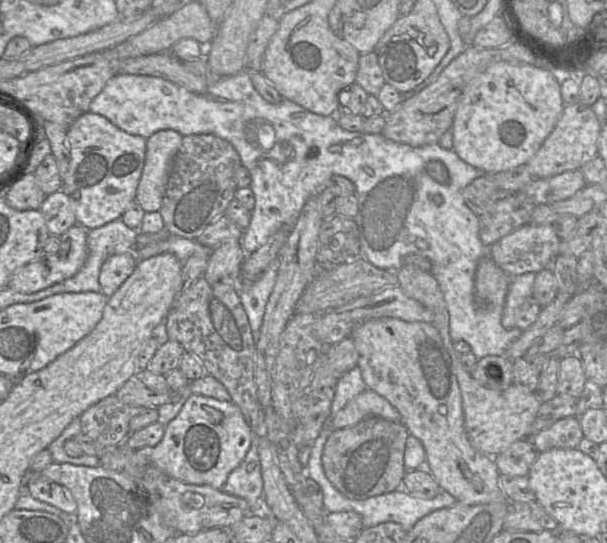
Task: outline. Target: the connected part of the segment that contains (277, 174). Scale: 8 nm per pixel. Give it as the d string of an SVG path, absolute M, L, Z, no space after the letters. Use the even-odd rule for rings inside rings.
M246 69L232 76L214 78L214 81L209 82L207 92L202 95L194 94L183 86L177 85L160 77L138 74L118 74L110 79L105 85L104 89L92 100L89 107L89 112L102 115L123 131L131 135L142 136L145 139L148 139L151 135L160 130L171 129L179 132L182 136L213 134L230 142L238 152L242 165L250 172L251 184L249 188L252 190L255 197L255 206L251 211L250 224L243 231L241 238L241 245L247 254L251 254L263 246L267 242L268 238L277 230L292 230L307 200L312 194L319 194L321 190L326 187L326 182L333 175L346 177L353 182L355 186L355 195L358 199L358 212L354 220L359 230L362 256L374 266L394 272L398 271L404 265L404 258L409 254L417 254L428 258L431 262L430 273L436 279L439 288L443 293L443 298L447 306L449 313L449 333L452 342L464 340L470 345L470 351L476 356L476 358L481 359L487 355L504 356L509 346L520 337L522 333L520 328L514 327L512 329L505 329L502 326L501 320L502 311L504 308L503 305L494 305L494 303L488 303L486 309L482 310L481 312L477 312L475 309L474 277L479 260L485 255L488 255L489 246L484 245L479 237L479 218L465 204L462 196L462 190L472 183L476 178L478 178L481 175L481 172L464 162L453 149L443 149L437 142L421 147L412 147L387 139L381 133L367 134L363 132L346 131L339 126L337 122L338 115L320 116L285 98L275 104L269 103L256 91L252 84L249 71ZM431 160L439 160L445 165L449 173L449 180L447 183L441 184L427 174L425 166Z

